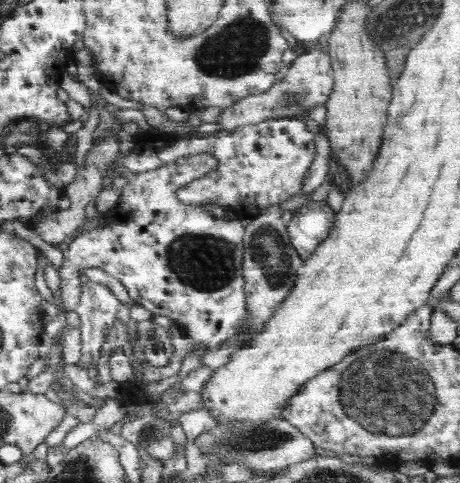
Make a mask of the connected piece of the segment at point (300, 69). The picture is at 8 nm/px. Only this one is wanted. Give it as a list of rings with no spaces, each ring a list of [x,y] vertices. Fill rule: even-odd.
[[[310,46],[307,53],[295,58],[288,67],[286,76],[276,81],[273,86],[258,95],[249,95],[239,99],[232,106],[223,108],[216,122],[223,131],[233,131],[236,127],[245,124],[259,124],[271,119],[301,118],[305,111],[311,112],[317,105],[329,102],[334,89],[334,70],[330,53],[325,49]]]

